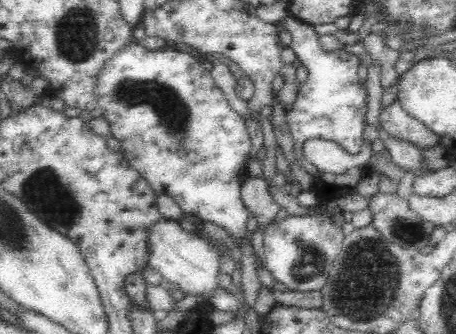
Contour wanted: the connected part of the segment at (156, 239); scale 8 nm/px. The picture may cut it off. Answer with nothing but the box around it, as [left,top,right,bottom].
[147,219,220,302]

